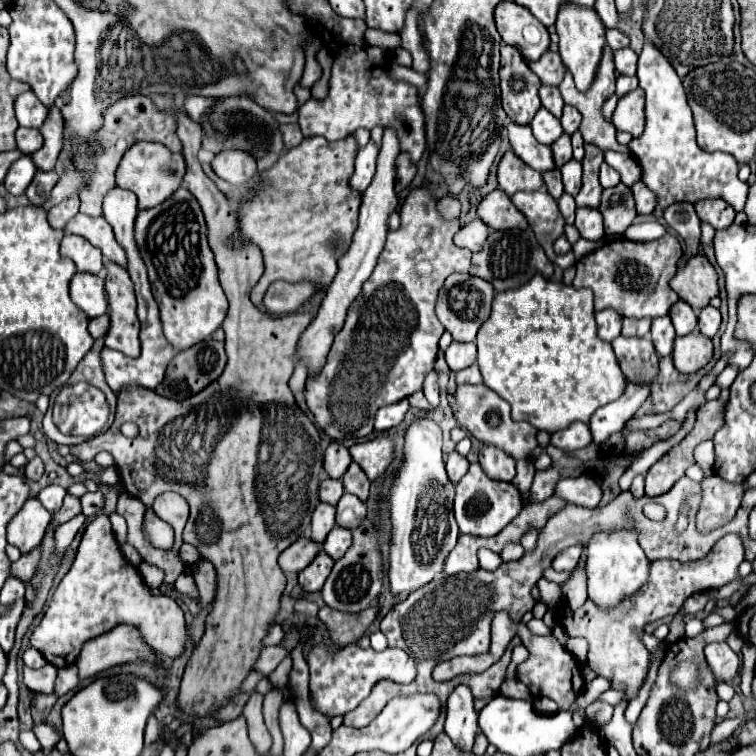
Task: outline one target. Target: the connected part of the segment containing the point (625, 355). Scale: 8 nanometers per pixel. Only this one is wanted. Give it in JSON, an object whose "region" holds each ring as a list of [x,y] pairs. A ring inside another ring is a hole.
{"region":[[[620,335],[620,337],[616,337],[612,341],[612,349],[614,349],[618,365],[620,365],[620,369],[622,369],[622,373],[624,373],[624,377],[626,377],[628,383],[652,387],[652,383],[658,377],[658,355],[656,355],[656,349],[654,349],[654,345],[652,345],[650,339],[646,339],[646,337],[644,339],[638,339],[638,337],[628,339],[628,337]]]}

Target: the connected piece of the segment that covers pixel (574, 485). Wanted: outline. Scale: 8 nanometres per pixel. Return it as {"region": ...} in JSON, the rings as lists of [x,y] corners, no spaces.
{"region":[[[584,473],[580,477],[566,477],[564,481],[558,481],[554,495],[562,497],[566,503],[582,507],[598,507],[602,491],[596,477],[588,477],[588,473]]]}

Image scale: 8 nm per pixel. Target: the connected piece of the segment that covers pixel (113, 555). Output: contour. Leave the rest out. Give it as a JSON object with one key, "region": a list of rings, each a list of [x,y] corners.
{"region":[[[102,513],[88,523],[76,559],[56,587],[40,625],[32,631],[30,645],[38,649],[54,667],[64,667],[76,661],[84,641],[112,631],[122,623],[142,629],[144,643],[160,655],[178,657],[184,651],[186,625],[182,609],[172,597],[152,595],[146,589],[138,571],[132,569],[132,565],[128,565],[118,551],[108,515]]]}

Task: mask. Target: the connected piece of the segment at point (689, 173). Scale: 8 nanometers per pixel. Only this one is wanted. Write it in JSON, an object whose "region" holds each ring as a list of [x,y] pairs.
{"region":[[[644,43],[638,57],[638,81],[646,93],[646,129],[638,139],[628,143],[628,149],[642,167],[644,185],[656,195],[654,217],[660,219],[664,209],[680,201],[702,201],[702,199],[724,199],[734,211],[744,211],[748,197],[748,183],[738,179],[738,163],[728,153],[706,153],[696,145],[696,129],[692,111],[686,103],[682,79],[668,65],[668,59]]]}

